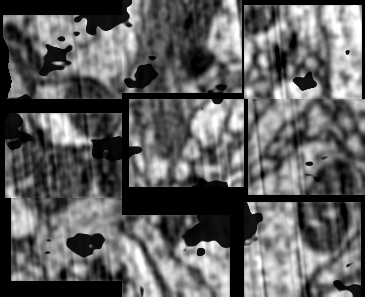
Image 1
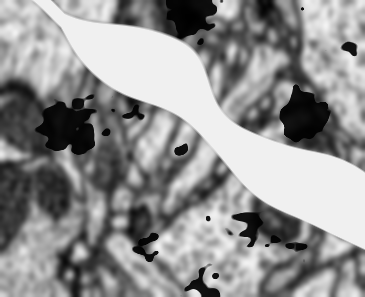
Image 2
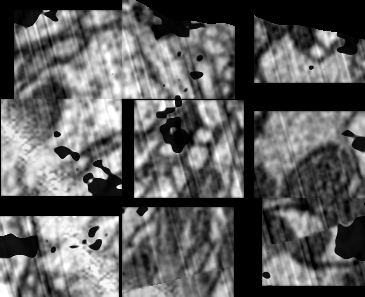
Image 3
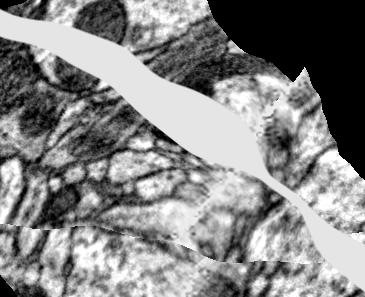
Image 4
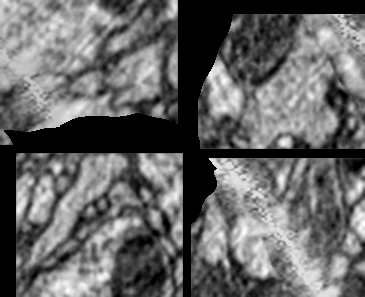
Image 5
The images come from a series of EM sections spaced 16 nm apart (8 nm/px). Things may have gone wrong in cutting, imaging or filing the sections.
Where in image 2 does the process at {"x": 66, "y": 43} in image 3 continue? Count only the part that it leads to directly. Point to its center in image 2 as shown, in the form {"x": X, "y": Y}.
{"x": 286, "y": 274}

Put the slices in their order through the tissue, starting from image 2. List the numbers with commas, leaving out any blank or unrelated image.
2, 3, 5, 4, 1

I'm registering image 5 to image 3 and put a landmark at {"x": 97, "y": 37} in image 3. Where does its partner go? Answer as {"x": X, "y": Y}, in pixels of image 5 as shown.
{"x": 87, "y": 60}

